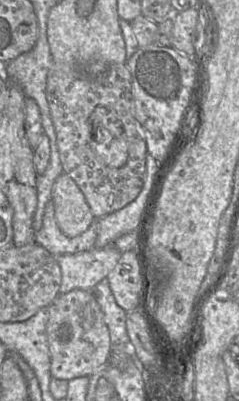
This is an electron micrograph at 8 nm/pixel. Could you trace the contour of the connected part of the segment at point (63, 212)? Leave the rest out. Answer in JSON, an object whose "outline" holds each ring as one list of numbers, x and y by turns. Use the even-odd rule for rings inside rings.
{"outline":[[61,173,54,181,51,199,56,223,68,237,82,234,95,219,84,194,66,173]]}

